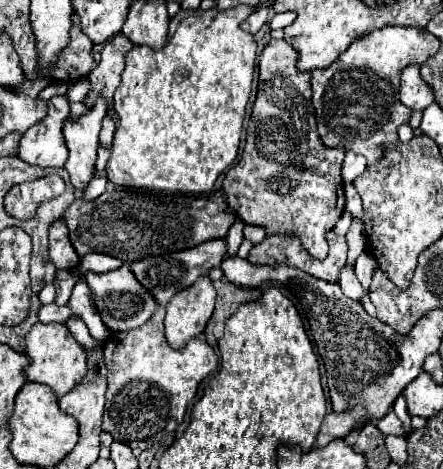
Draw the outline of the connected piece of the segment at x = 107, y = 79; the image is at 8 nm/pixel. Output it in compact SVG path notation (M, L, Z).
M115 35L105 43L99 65L87 77L91 81L91 93L85 101L87 107L93 107L97 95L103 95L109 101L109 115L117 119L117 115L113 113L113 93L121 83L121 71L125 69L125 53L131 47L133 43L125 35Z

